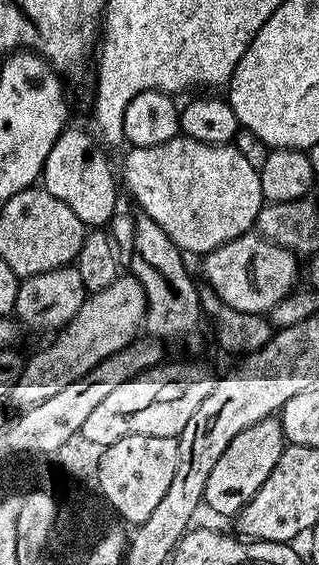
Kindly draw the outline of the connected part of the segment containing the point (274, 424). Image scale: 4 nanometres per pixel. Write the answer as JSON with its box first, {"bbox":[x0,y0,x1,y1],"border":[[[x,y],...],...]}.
{"bbox":[203,418,285,518],"border":[[[268,418],[249,426],[249,430],[241,430],[229,446],[225,446],[225,454],[217,458],[217,466],[209,473],[209,482],[205,482],[203,504],[211,507],[219,516],[234,518],[248,502],[261,490],[265,478],[273,474],[273,466],[281,458],[285,447],[283,422],[279,418]]]}

